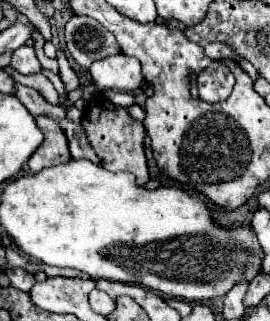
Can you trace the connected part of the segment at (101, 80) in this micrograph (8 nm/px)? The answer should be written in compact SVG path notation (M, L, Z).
M124 53L94 61L94 65L88 71L94 79L94 85L100 91L106 91L106 89L136 91L144 83L144 77L140 71L140 61L134 57L128 57Z

